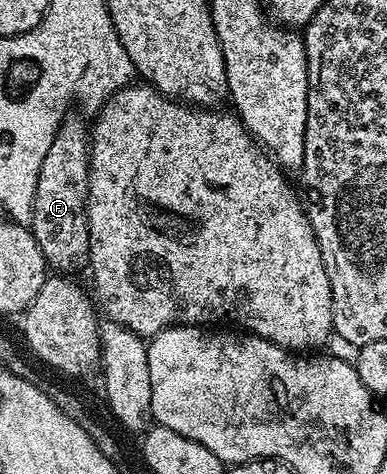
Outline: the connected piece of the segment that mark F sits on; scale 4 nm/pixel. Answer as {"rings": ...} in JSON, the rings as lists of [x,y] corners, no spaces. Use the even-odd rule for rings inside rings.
{"rings":[[[67,116],[58,125],[58,131],[44,156],[44,164],[40,164],[40,176],[36,180],[36,200],[32,204],[32,220],[28,223],[28,229],[33,234],[36,244],[40,244],[40,252],[47,267],[62,276],[73,275],[73,270],[78,270],[81,266],[83,269],[90,256],[90,233],[86,224],[86,189],[89,179],[87,123]]]}

